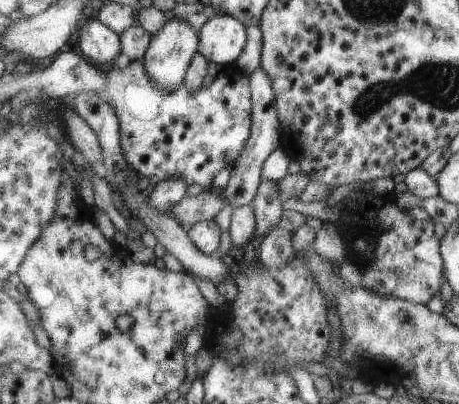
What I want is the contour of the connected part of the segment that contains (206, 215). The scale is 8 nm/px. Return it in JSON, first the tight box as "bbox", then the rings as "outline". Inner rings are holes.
{"bbox":[172,189,225,228],"outline":[[[203,189],[198,195],[186,196],[174,208],[172,214],[184,226],[190,228],[201,221],[210,221],[225,208],[224,196],[215,189]]]}

